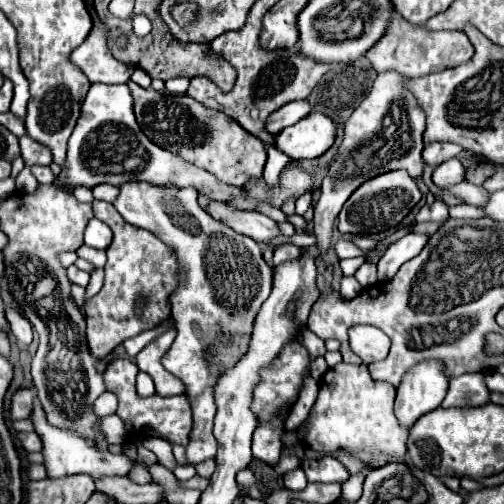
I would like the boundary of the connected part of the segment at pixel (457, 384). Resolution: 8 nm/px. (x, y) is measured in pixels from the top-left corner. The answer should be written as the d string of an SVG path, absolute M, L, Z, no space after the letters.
M464 373L450 377L442 407L474 407L488 403L488 389L482 373Z

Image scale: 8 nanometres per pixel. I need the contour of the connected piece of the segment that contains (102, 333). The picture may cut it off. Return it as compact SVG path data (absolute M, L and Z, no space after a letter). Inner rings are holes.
M94 201L92 205L96 219L104 221L114 233L114 239L106 249L108 261L104 265L106 271L104 287L100 289L98 295L90 297L84 303L88 323L88 345L92 355L96 355L96 359L102 359L126 339L136 337L142 331L154 329L166 319L170 319L170 293L176 291L178 287L180 265L176 259L176 251L170 245L160 241L150 231L136 229L130 223L124 223L124 219L120 219L120 213L114 209L112 203ZM140 295L148 299L144 309L138 309L136 305L136 299Z

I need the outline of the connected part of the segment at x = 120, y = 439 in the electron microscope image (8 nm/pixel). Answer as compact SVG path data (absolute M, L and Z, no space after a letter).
M108 415L100 419L100 431L104 431L108 443L124 443L126 441L126 427L118 415Z

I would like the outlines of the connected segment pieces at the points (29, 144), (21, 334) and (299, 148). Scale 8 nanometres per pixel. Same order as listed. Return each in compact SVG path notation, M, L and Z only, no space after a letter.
M28 135L20 137L20 149L22 149L22 157L26 165L50 165L52 163L52 155L48 147L30 139Z
M8 309L6 311L6 319L8 319L10 331L18 339L18 343L28 347L32 343L32 325L16 309Z
M312 113L278 133L276 145L292 159L314 159L326 153L336 139L336 123L324 113Z

